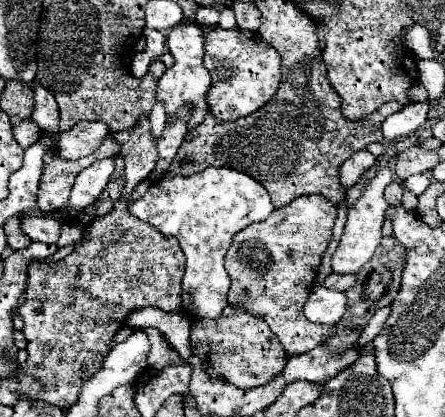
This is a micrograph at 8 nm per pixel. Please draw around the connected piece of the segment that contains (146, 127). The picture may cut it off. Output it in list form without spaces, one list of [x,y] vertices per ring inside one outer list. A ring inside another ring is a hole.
[[[139,118],[137,126],[133,130],[123,130],[119,134],[113,134],[115,140],[121,144],[119,154],[125,158],[125,170],[127,170],[127,186],[124,186],[121,198],[126,197],[133,188],[149,176],[149,172],[155,168],[159,154],[157,154],[157,140],[151,134],[149,118]]]

